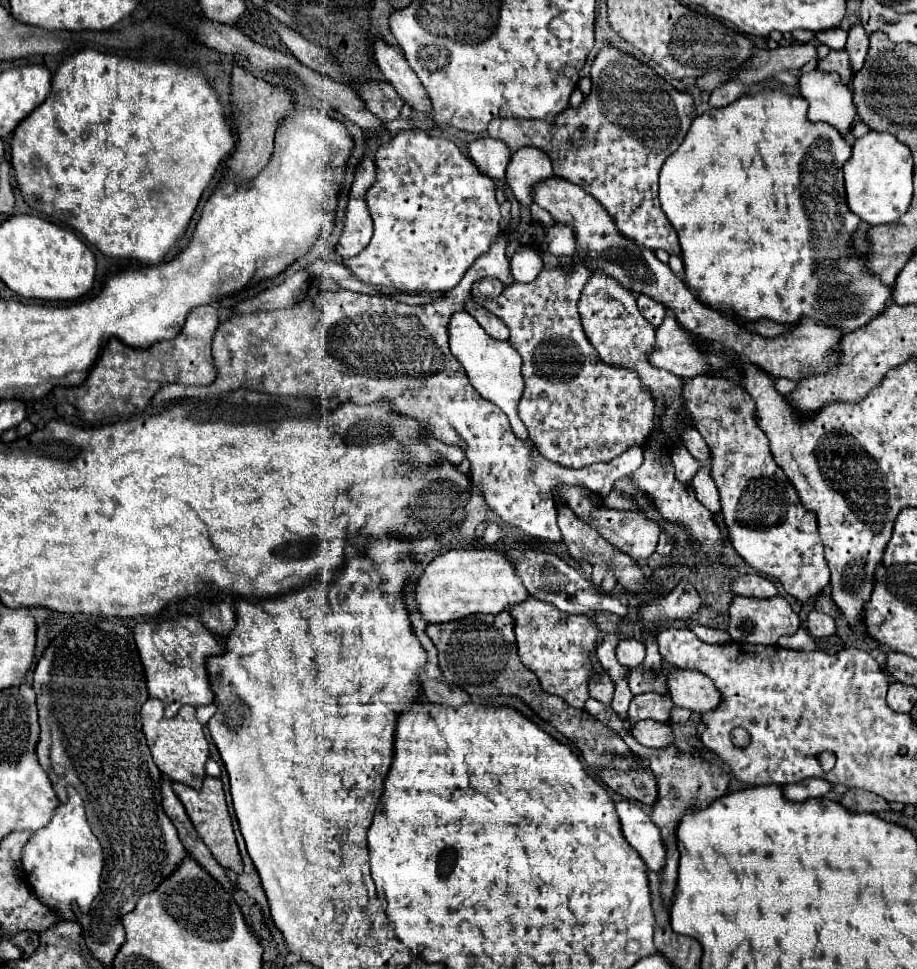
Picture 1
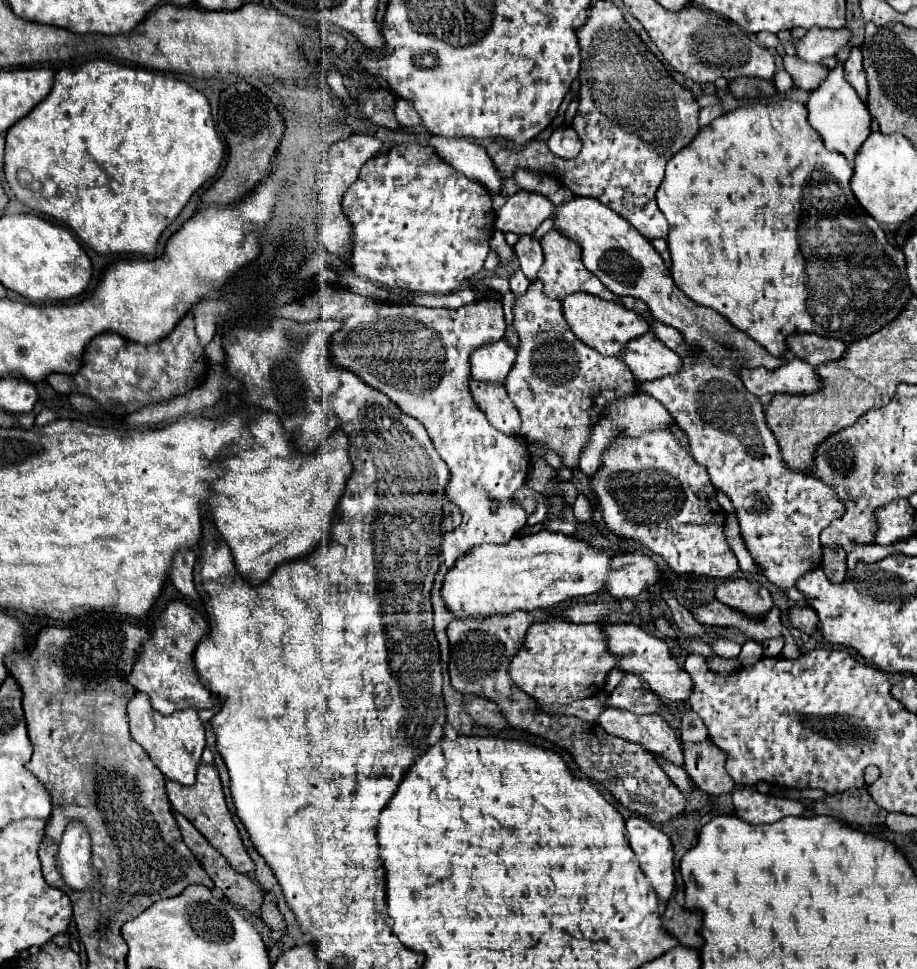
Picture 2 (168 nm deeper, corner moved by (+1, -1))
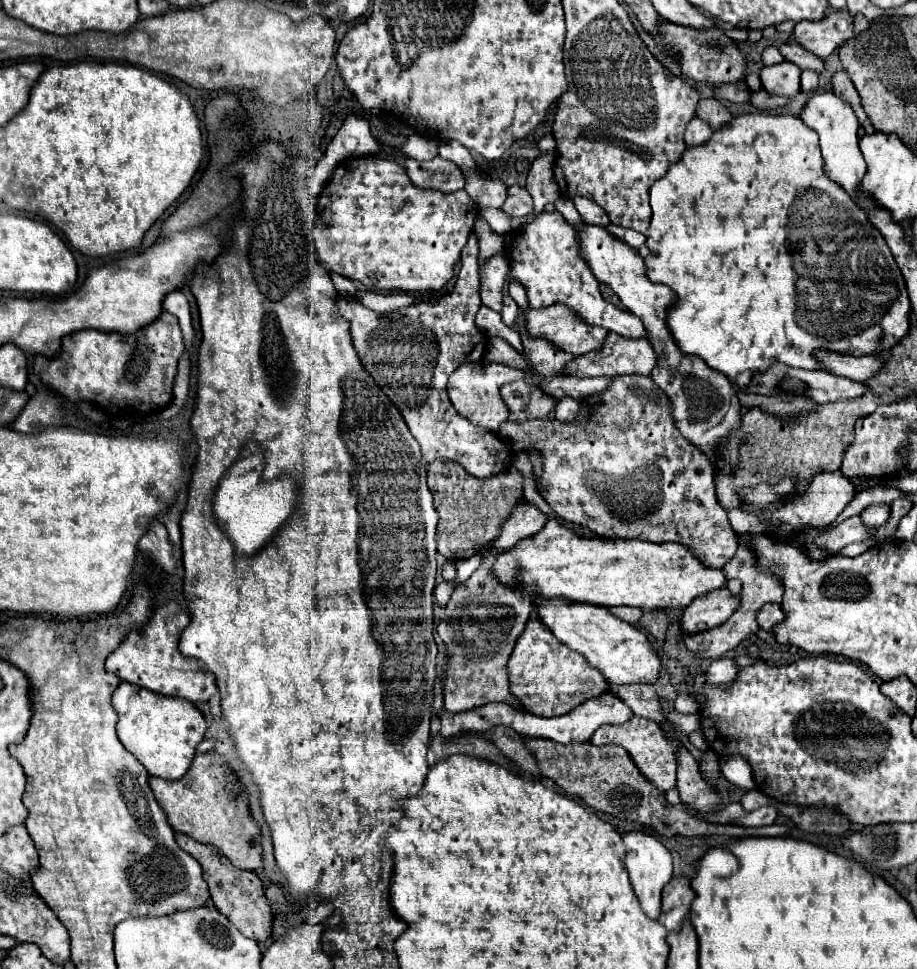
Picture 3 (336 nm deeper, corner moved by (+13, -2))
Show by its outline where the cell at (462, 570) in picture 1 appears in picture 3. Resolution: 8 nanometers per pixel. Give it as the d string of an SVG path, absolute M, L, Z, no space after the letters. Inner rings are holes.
M520 451L515 454L513 466L523 476L523 493L526 500L535 504L538 509L545 512L548 517L548 525L536 533L536 537L528 537L520 541L514 549L508 553L502 553L496 559L494 573L498 579L506 585L520 585L528 589L532 595L534 591L540 597L566 597L570 601L580 601L580 603L592 603L592 605L602 605L602 607L618 607L618 605L628 605L628 607L640 607L640 609L682 609L688 607L696 597L720 589L726 585L726 575L722 569L714 569L704 565L692 551L690 547L682 543L648 543L648 541L626 541L626 539L584 539L578 537L572 529L562 527L554 512L536 489L536 474L527 454Z

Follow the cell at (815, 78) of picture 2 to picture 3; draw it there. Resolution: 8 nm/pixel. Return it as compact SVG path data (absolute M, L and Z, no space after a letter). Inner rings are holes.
M784 61L778 65L764 66L760 69L760 81L762 87L770 95L784 95L784 97L794 97L800 93L800 67Z

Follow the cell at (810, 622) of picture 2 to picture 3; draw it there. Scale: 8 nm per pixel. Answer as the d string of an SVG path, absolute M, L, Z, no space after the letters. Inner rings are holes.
M774 603L762 605L760 611L756 613L756 623L758 623L758 627L764 629L764 631L772 631L772 625L776 625L776 623L782 621L782 619L784 619L784 613L782 613L782 609L780 609L778 605L774 605Z

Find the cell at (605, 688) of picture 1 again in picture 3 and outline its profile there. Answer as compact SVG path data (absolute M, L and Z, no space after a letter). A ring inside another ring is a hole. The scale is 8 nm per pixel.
M634 717L628 725L602 725L590 739L592 745L620 745L628 751L630 759L638 767L638 771L660 791L668 791L676 785L676 751L682 745L680 739L668 739L664 729L650 719Z

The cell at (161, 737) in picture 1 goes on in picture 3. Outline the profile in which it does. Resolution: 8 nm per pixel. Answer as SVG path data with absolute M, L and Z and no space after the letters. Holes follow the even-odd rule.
M122 681L118 685L118 689L114 691L112 705L118 711L118 725L116 725L118 739L146 767L148 775L176 781L178 777L182 777L190 769L190 761L192 761L192 757L196 753L196 747L206 735L206 721L204 721L202 713L192 703L182 701L182 699L156 695L156 693L152 693L148 689L142 689L142 687L136 687L132 683L124 683Z

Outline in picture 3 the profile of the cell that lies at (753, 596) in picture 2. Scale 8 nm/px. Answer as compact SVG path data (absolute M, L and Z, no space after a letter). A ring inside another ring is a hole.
M716 589L716 593L706 593L698 597L680 619L680 629L688 635L712 629L728 621L728 617L736 611L738 597L732 597L728 589Z

